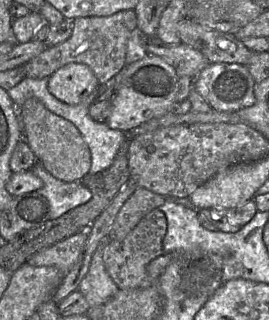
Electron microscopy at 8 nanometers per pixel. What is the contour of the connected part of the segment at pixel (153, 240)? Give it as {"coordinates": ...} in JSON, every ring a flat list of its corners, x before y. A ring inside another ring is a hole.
{"coordinates":[[155,209,147,214,123,240,106,241,103,247,103,262,118,290,152,286,148,278,147,266,164,254,163,239,166,233,166,216,161,209]]}

